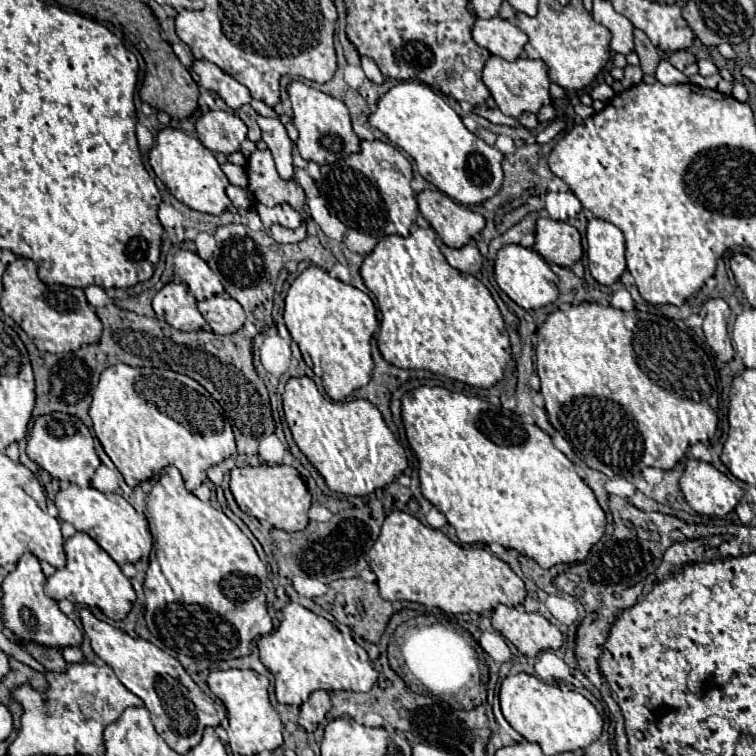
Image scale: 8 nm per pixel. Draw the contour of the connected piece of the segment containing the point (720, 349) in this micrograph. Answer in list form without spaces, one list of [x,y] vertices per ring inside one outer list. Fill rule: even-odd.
[[[709,299],[707,303],[703,303],[701,311],[699,311],[701,319],[703,319],[703,331],[705,331],[705,339],[709,343],[709,347],[717,353],[717,357],[721,361],[731,361],[733,359],[733,347],[731,347],[731,337],[729,337],[729,317],[731,317],[731,309],[723,299]]]

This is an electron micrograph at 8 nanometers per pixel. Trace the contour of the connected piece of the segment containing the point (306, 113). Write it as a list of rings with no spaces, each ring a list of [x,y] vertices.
[[[291,81],[287,85],[287,93],[293,107],[293,125],[299,131],[299,139],[295,145],[305,161],[313,161],[317,165],[335,163],[359,149],[359,137],[351,129],[349,111],[343,101],[301,81]]]

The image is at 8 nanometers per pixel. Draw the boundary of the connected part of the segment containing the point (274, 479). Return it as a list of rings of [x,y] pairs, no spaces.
[[[259,465],[241,467],[231,471],[231,493],[239,509],[259,521],[271,523],[275,529],[293,533],[303,531],[309,525],[307,511],[311,507],[311,493],[307,491],[301,475],[289,465]]]

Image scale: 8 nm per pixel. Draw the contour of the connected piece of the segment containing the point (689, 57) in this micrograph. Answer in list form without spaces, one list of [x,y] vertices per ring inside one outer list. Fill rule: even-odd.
[[[677,51],[677,53],[671,53],[671,55],[669,55],[669,61],[671,61],[679,71],[683,71],[685,65],[695,61],[695,57],[689,51]]]

